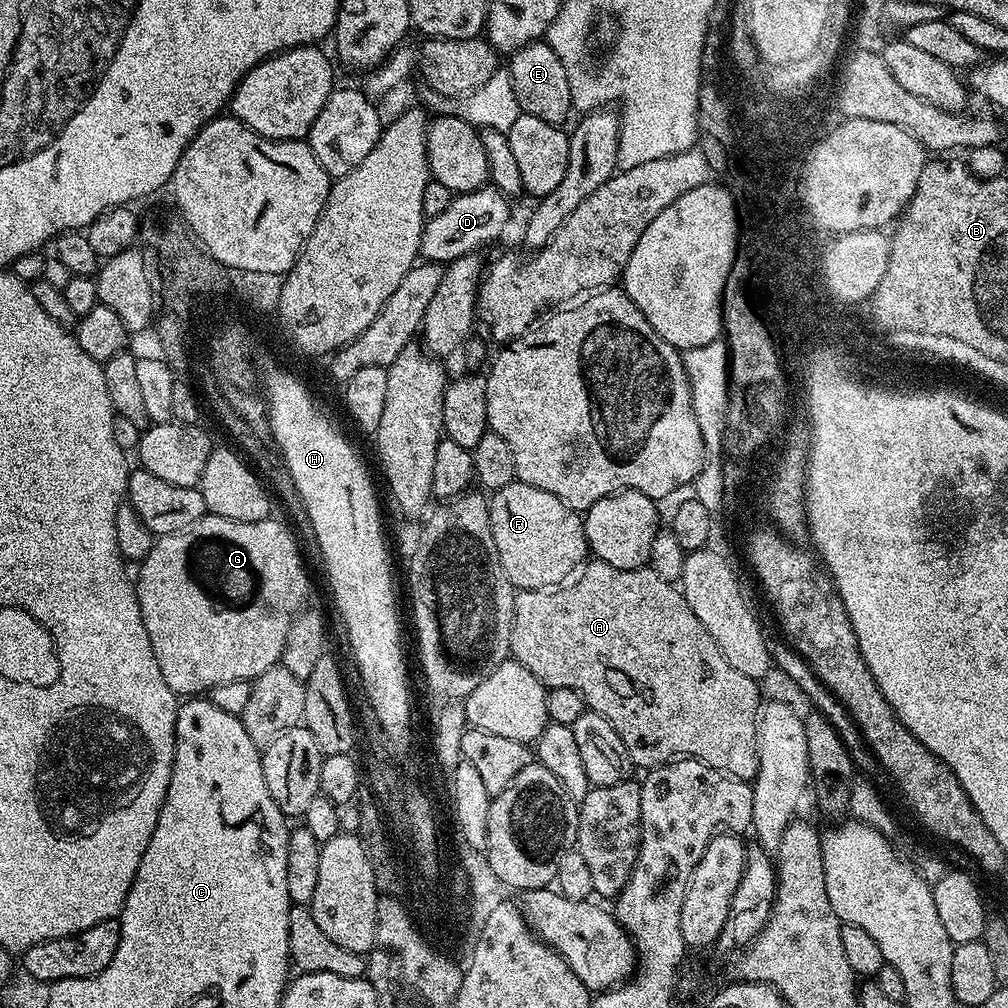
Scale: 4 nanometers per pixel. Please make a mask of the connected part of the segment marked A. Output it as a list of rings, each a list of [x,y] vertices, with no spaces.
[[[593,559],[583,565],[582,571],[575,579],[563,586],[557,586],[551,590],[526,588],[517,591],[514,618],[512,619],[510,656],[522,666],[526,666],[526,670],[530,670],[530,674],[534,674],[534,678],[538,678],[538,682],[542,682],[545,689],[574,690],[584,699],[585,705],[591,711],[602,714],[602,718],[606,718],[606,722],[610,722],[610,726],[614,726],[614,730],[618,730],[618,738],[622,738],[629,761],[635,767],[637,764],[638,767],[644,768],[643,770],[651,770],[658,767],[659,764],[667,764],[670,760],[691,758],[701,760],[706,766],[719,772],[725,772],[727,776],[749,782],[755,781],[758,770],[756,725],[762,707],[761,685],[746,674],[734,670],[734,666],[730,666],[730,662],[726,662],[726,658],[722,654],[722,650],[718,650],[714,638],[710,638],[710,634],[706,634],[706,626],[702,626],[702,622],[698,622],[698,614],[694,614],[694,610],[690,610],[690,602],[686,602],[683,591],[673,581],[659,576],[651,566],[622,570],[601,560]]]

